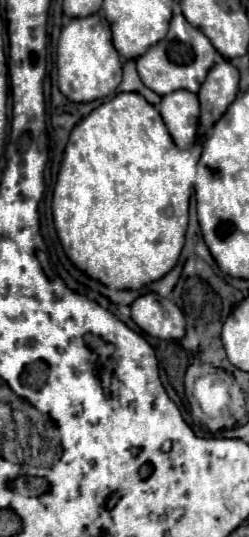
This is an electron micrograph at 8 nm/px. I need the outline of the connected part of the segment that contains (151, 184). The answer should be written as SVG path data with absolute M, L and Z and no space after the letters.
M120 92L120 94L116 94L112 100L104 102L98 108L94 108L86 118L82 118L74 126L74 130L70 134L70 140L66 144L66 150L64 150L64 160L62 160L60 172L58 172L58 182L56 182L54 198L52 198L52 212L54 212L54 226L56 226L56 232L58 232L58 238L60 238L60 244L66 252L66 256L82 272L86 272L94 280L100 280L108 288L138 290L148 282L160 280L166 272L170 272L176 266L180 250L184 246L184 234L186 234L186 226L188 226L188 204L190 204L190 194L192 194L192 186L188 182L180 180L178 174L174 174L176 172L174 166L176 166L178 156L180 156L180 150L176 148L172 136L168 136L168 130L164 128L164 120L160 120L158 110L152 104L148 104L148 100L138 92Z

